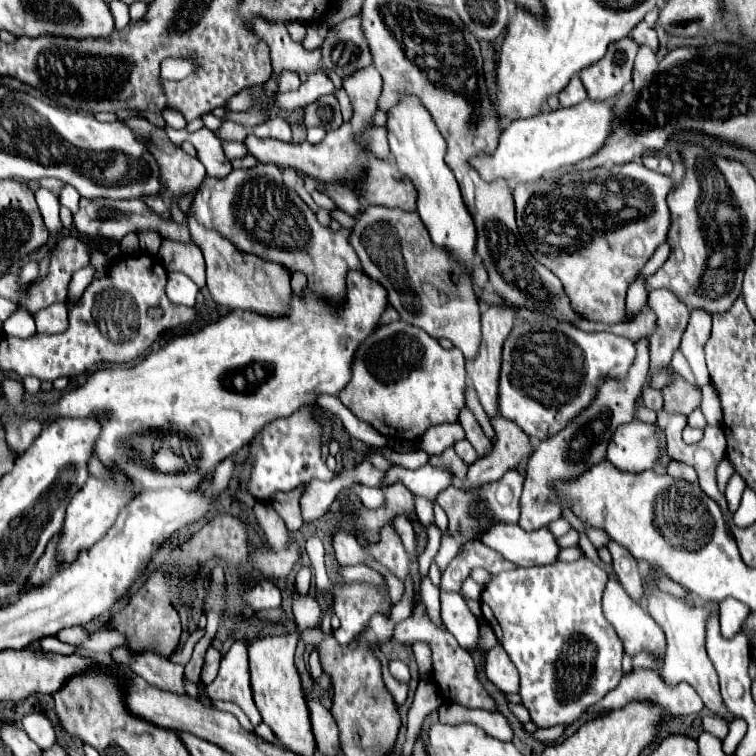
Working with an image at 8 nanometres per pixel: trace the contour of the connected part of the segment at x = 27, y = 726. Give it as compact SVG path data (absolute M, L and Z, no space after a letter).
M38 713L26 715L22 719L22 729L28 733L28 737L36 745L40 745L40 749L50 749L56 741L54 731L52 731L52 723L44 715L38 715Z

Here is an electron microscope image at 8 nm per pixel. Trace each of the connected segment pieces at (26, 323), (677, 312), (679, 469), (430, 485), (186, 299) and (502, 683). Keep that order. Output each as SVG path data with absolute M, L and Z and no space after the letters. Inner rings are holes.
M18 301L16 305L18 309L4 321L4 333L12 337L32 337L32 333L36 333L34 317L24 305L24 301Z
M652 291L648 305L656 313L656 331L650 335L650 371L660 371L670 365L672 353L680 347L690 315L686 305L668 291Z
M670 460L670 463L666 467L666 473L672 475L672 477L676 477L676 479L690 481L690 483L696 483L698 481L698 475L696 475L696 471L692 467L674 460Z
M392 465L382 479L382 487L402 483L414 495L420 495L420 497L434 501L440 491L450 487L450 481L452 481L452 473L436 469L432 465L424 465L424 467L414 469L414 471L404 469L400 465Z
M168 273L168 285L166 285L166 295L172 303L194 307L198 287L196 283L184 275L184 273Z
M494 645L486 655L486 677L502 691L516 693L518 691L518 673L512 665L510 657L506 657L502 645Z

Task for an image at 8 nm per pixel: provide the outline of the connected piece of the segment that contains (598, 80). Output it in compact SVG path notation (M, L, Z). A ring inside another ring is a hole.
M626 37L612 43L598 63L580 71L580 79L592 101L606 101L622 93L624 85L632 79L632 61L636 51L638 45Z

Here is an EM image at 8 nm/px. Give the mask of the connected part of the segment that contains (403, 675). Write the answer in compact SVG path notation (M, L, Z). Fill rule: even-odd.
M396 659L389 663L389 671L392 671L392 675L396 679L402 679L402 681L410 681L410 671L406 663Z

